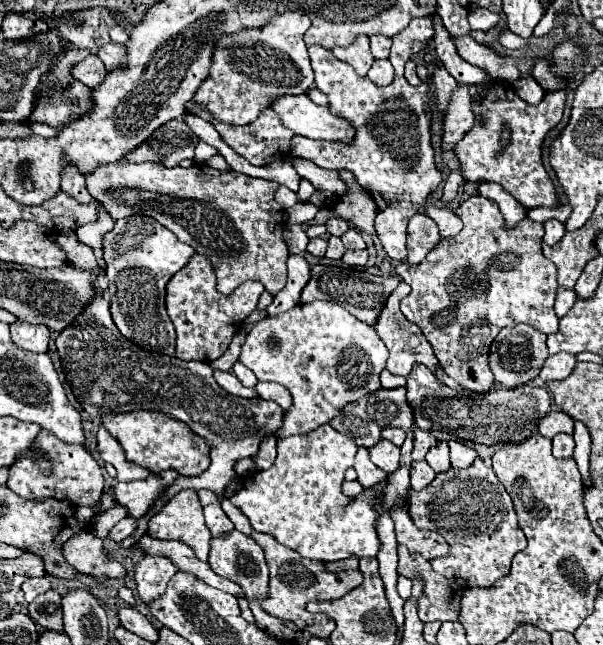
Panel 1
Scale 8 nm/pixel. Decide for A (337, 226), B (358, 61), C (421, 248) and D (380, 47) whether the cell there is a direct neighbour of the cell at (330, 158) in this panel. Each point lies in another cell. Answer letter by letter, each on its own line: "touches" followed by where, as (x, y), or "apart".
A: apart
B: touches (347, 63)
C: touches (406, 233)
D: touches (390, 48)

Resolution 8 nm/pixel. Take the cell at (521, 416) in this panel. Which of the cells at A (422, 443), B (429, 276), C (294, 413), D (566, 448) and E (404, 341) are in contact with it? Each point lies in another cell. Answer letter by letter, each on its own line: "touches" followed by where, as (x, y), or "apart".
A: touches (423, 429)
B: touches (478, 391)
C: touches (379, 377)
D: apart
E: touches (411, 370)

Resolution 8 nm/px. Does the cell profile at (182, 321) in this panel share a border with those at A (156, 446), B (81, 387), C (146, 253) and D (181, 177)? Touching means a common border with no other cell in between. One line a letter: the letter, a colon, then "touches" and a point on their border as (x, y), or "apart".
A: apart
B: touches (212, 360)
C: touches (165, 303)
D: touches (216, 277)

